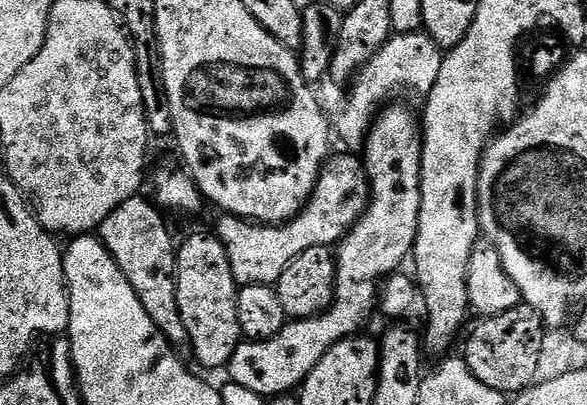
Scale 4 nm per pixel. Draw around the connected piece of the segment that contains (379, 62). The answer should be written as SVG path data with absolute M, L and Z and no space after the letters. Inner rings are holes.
M406 33L392 36L357 73L350 84L351 91L341 116L334 120L333 127L349 149L360 148L369 134L369 128L376 120L377 107L390 100L389 94L395 91L413 91L421 97L428 96L439 79L443 51L433 44L425 33ZM389 97L389 98L388 98ZM375 105L377 105L375 107Z

